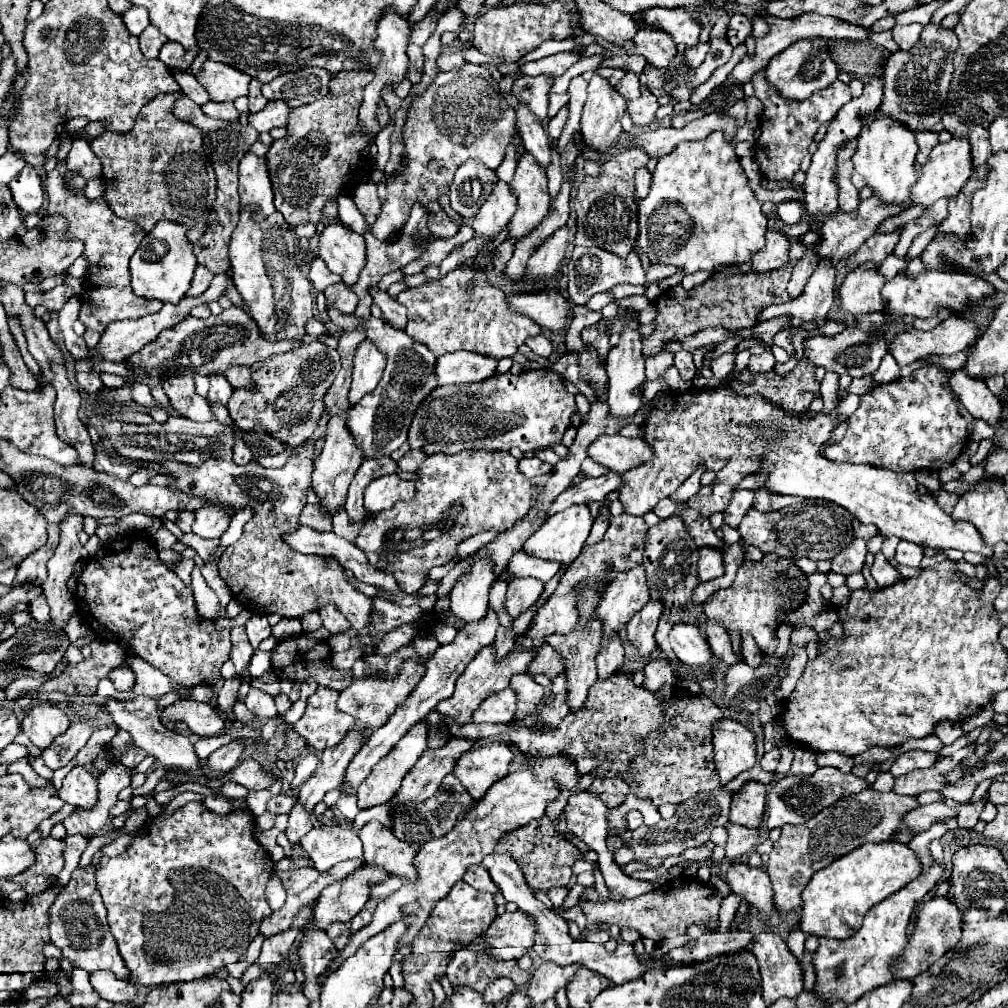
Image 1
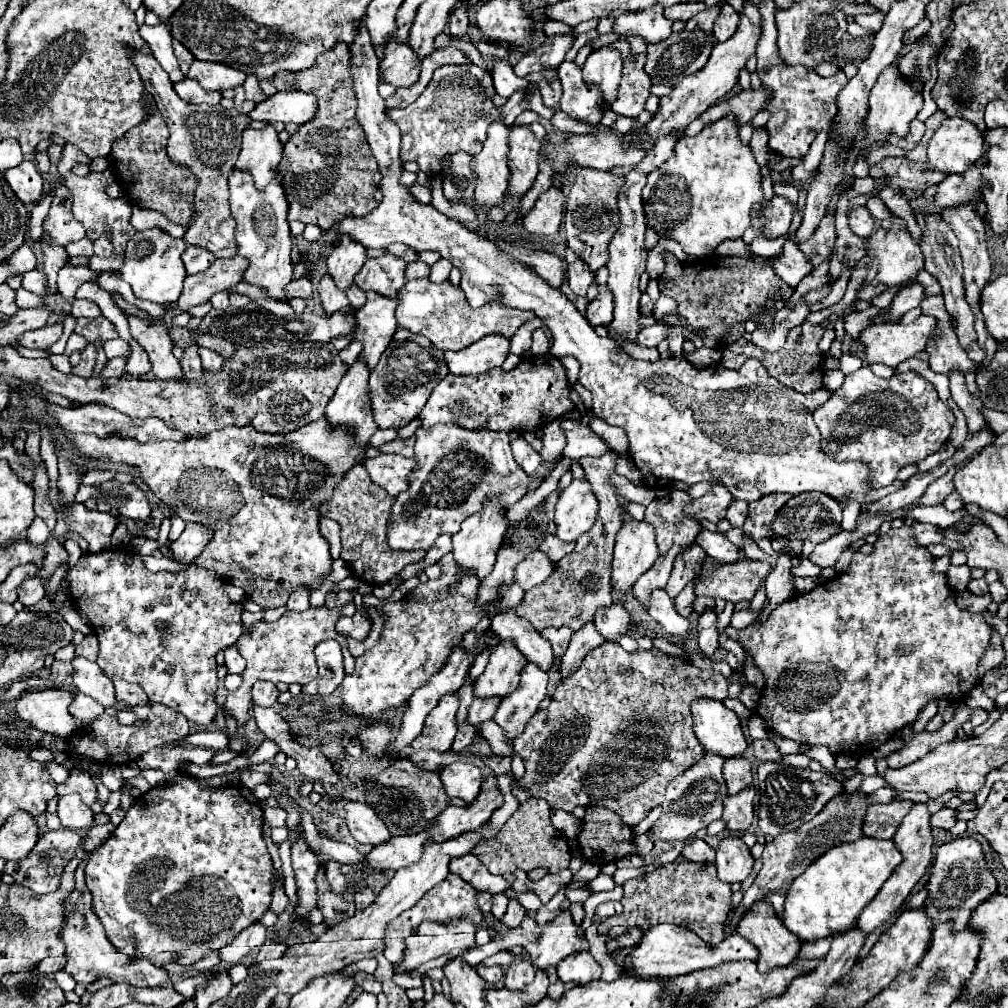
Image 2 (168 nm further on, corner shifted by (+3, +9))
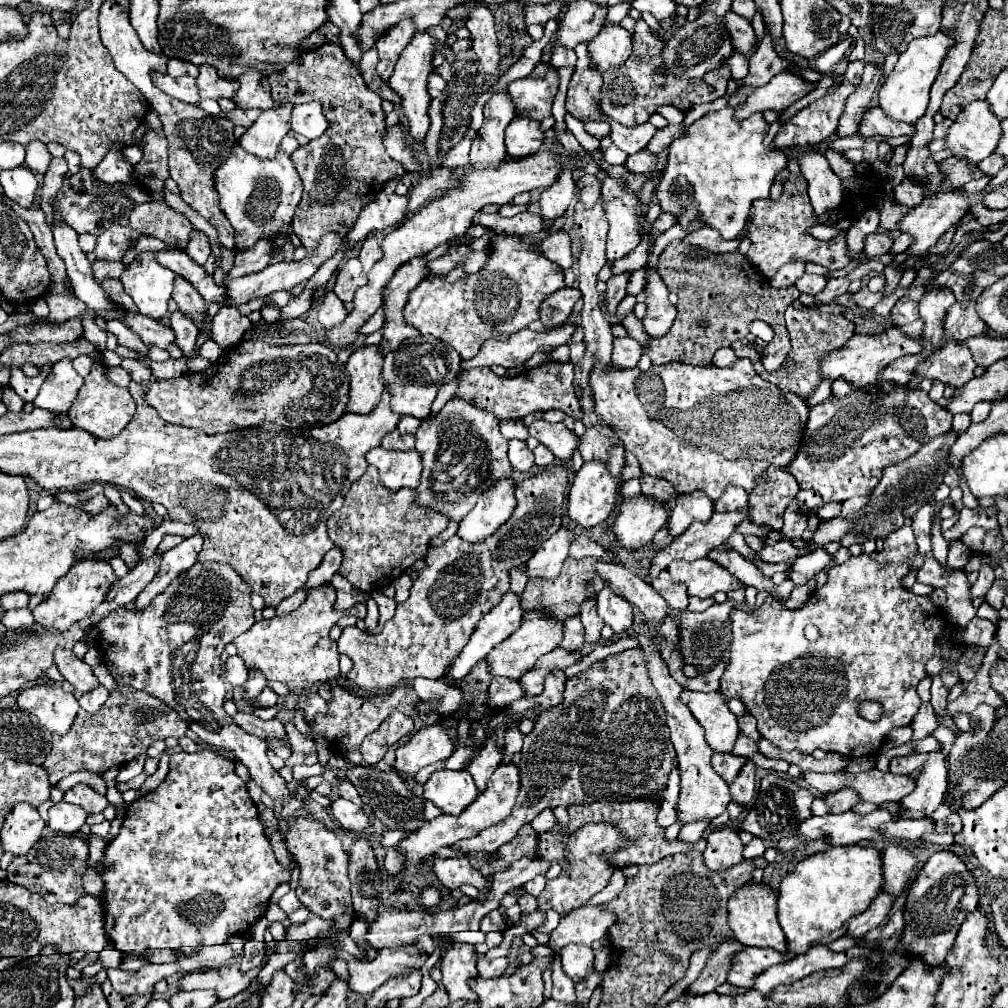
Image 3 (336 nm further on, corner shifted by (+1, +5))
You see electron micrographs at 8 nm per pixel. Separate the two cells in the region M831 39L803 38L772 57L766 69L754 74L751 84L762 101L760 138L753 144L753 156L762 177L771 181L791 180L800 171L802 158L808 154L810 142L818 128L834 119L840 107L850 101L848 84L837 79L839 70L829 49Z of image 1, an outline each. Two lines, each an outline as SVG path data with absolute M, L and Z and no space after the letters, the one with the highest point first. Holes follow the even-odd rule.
M826 37L803 38L794 42L771 58L766 66L766 79L783 98L791 100L809 98L818 90L823 90L824 87L830 86L837 80L839 70L836 62L832 60L829 45L831 45L831 39Z
M766 69L758 70L751 84L756 97L763 104L759 123L762 133L760 133L758 142L753 144L753 156L759 164L761 176L771 181L791 180L792 176L800 171L802 158L808 154L808 147L818 128L828 120L834 119L840 107L853 98L851 91L848 84L837 79L830 86L818 90L805 100L783 98L766 79Z

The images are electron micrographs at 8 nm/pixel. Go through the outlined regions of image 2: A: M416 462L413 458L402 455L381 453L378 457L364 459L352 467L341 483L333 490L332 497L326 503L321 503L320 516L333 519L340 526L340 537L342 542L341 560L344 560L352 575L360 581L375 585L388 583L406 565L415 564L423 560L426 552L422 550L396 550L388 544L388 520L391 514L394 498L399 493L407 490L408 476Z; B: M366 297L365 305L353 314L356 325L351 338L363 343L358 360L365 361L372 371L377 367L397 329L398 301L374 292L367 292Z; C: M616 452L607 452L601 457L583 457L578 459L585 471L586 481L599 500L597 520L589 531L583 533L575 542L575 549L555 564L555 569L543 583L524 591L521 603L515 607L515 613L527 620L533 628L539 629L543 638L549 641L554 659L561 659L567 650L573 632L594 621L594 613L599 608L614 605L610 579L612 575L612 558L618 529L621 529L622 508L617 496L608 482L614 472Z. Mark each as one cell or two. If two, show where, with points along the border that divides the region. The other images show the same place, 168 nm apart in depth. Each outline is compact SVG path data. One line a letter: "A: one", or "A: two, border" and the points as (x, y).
A: two, border (363, 463), (368, 477), (394, 497)
B: one
C: two, border (539, 629), (549, 625), (556, 627), (564, 625), (572, 632)

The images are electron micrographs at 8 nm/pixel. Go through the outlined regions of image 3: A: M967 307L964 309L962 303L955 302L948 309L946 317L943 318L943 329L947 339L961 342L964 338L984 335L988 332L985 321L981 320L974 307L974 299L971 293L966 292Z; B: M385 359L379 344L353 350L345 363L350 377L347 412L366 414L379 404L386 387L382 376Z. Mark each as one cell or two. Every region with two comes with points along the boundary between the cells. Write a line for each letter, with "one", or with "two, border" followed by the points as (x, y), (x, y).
A: one
B: one

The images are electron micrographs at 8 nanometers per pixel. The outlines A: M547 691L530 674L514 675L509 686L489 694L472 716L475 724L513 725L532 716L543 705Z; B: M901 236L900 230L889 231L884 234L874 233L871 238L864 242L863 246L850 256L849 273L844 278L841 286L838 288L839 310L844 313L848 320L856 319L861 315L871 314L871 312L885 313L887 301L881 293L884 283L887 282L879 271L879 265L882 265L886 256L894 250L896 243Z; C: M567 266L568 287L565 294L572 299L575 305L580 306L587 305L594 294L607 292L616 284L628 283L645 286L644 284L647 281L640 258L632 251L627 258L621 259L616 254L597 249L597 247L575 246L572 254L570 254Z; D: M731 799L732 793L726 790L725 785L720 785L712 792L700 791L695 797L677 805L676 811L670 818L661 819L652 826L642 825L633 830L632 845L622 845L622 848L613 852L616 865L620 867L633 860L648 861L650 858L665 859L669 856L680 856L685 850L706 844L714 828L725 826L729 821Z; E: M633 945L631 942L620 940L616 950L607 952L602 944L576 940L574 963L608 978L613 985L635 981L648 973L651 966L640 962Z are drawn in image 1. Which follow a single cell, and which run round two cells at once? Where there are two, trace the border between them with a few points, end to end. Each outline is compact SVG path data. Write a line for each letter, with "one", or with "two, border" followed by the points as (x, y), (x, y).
A: two, border (509, 686), (516, 696), (516, 709), (513, 713), (513, 721)
B: two, border (878, 265), (870, 260), (850, 270)
C: one
D: one
E: one

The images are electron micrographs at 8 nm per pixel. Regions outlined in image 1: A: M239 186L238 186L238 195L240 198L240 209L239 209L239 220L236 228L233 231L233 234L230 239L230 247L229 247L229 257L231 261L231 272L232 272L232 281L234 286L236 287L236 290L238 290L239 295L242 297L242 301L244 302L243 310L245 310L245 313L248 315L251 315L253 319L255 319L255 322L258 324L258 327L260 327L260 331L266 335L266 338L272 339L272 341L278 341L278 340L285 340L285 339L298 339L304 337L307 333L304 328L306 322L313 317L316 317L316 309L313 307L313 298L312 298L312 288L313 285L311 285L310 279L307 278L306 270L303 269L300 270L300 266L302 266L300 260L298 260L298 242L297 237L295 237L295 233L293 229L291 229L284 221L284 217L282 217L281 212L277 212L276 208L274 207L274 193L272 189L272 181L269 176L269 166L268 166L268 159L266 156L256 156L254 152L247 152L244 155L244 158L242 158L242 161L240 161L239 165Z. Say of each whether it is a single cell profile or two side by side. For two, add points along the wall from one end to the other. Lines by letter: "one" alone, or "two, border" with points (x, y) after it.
A: two, border (241, 205), (254, 204), (258, 209), (252, 216), (258, 221), (276, 212)

